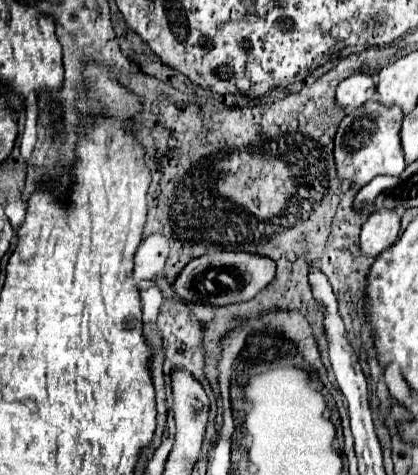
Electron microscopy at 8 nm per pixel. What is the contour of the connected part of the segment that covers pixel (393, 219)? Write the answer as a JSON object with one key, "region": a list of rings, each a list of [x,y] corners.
{"region":[[[379,208],[371,212],[361,230],[361,252],[367,256],[379,256],[399,236],[401,218],[395,210]]]}

